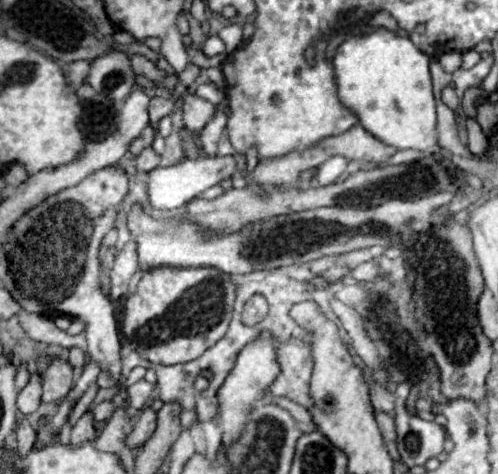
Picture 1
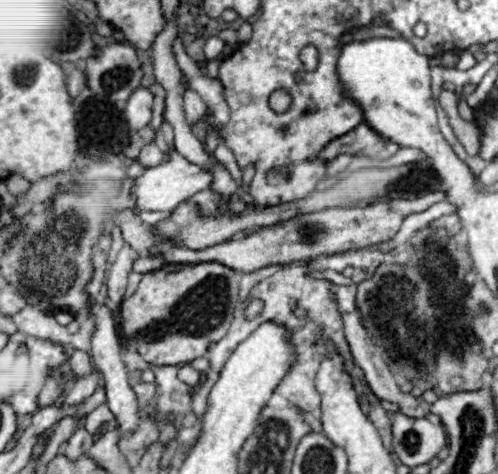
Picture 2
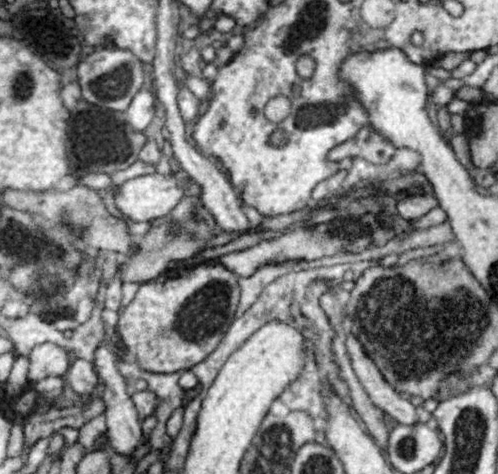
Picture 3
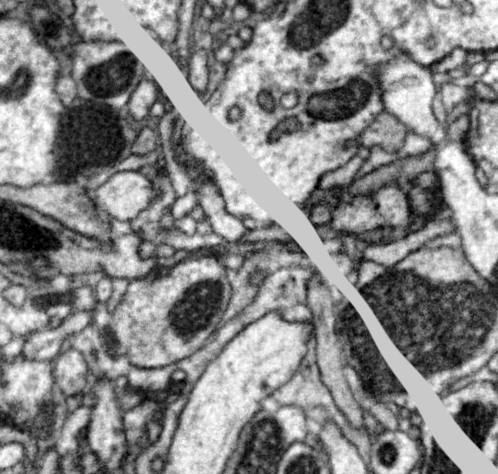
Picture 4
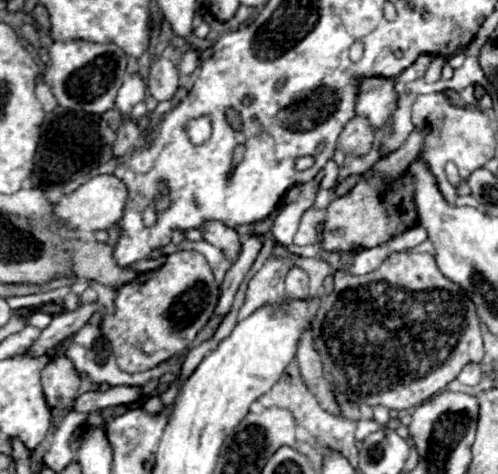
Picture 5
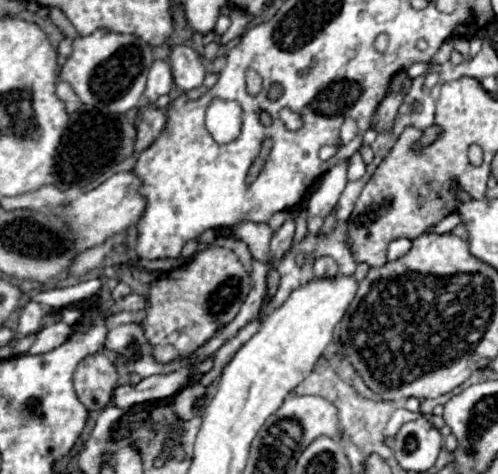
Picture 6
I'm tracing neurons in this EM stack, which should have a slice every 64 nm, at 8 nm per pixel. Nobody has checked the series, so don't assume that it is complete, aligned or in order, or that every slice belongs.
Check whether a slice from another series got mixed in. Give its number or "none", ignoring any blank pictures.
none

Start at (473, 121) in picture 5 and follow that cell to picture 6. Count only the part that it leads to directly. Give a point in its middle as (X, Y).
(412, 191)

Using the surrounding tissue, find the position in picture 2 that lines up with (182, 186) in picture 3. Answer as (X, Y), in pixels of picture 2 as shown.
(185, 179)

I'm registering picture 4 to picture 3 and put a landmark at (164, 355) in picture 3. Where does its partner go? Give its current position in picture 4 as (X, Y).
(150, 349)

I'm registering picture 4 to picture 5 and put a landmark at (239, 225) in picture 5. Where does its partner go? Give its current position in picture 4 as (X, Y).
(254, 225)

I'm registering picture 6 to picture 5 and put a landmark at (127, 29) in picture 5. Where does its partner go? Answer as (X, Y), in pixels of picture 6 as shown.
(150, 23)

